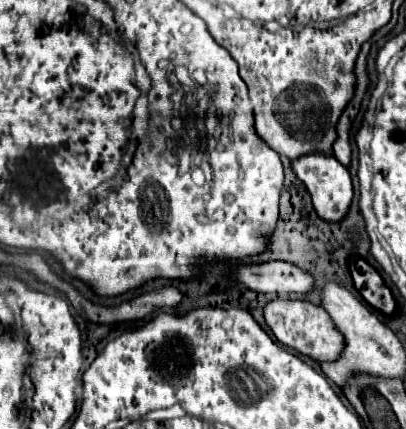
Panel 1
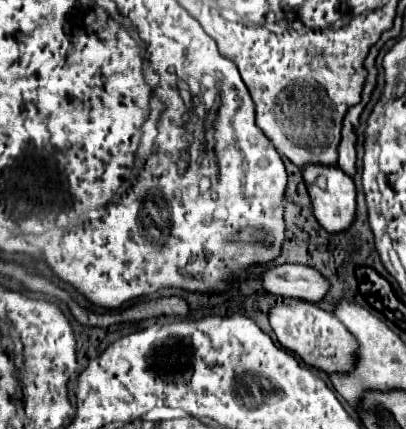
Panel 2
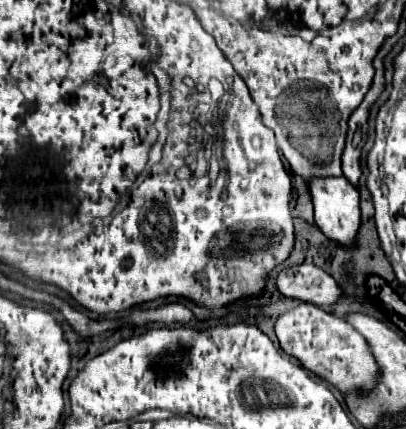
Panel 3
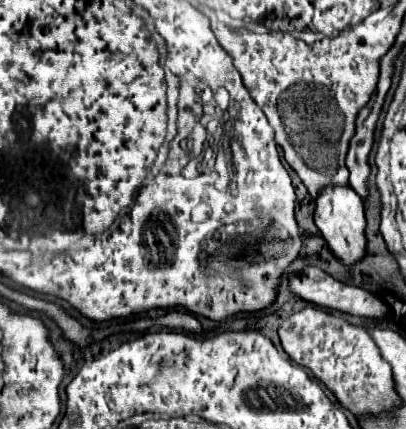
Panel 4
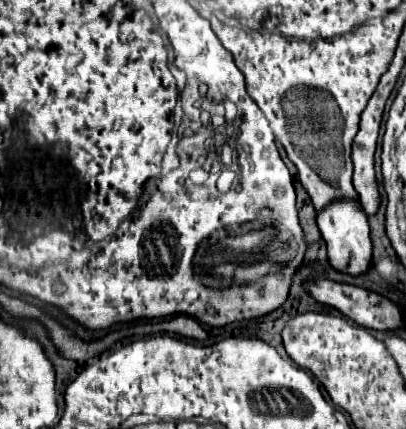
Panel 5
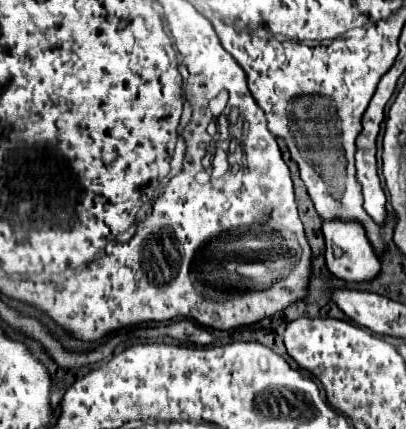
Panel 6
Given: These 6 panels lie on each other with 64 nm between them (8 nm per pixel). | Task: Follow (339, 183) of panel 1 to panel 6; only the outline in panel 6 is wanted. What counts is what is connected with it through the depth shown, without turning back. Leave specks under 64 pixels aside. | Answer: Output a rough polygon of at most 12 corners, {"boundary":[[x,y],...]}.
{"boundary":[[322,220],[326,266],[372,280],[380,262],[358,220]]}

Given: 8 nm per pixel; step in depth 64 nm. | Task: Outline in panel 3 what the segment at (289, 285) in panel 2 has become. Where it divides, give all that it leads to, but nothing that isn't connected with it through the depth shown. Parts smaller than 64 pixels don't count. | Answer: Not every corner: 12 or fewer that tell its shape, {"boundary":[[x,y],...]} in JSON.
{"boundary":[[312,264],[278,274],[282,296],[332,304],[342,294],[336,280]]}

